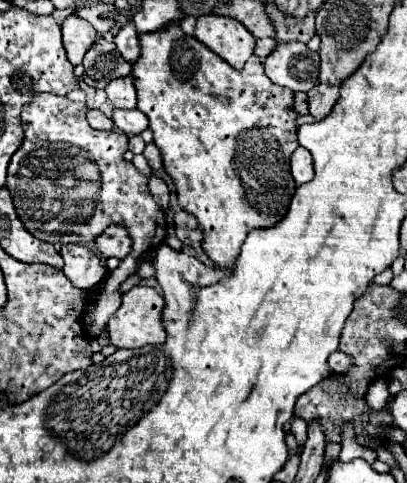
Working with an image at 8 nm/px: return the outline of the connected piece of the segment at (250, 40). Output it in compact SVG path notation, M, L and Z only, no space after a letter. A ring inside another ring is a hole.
M200 16L194 36L236 70L244 68L256 48L256 38L240 22L226 16Z

